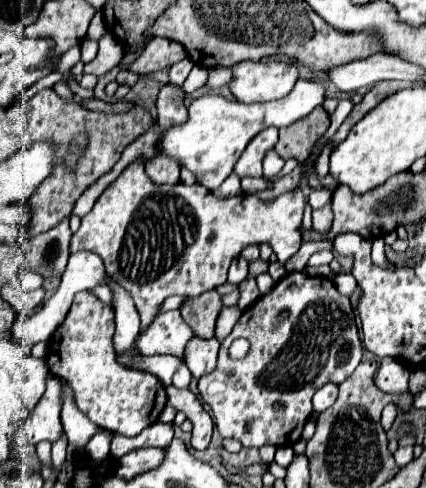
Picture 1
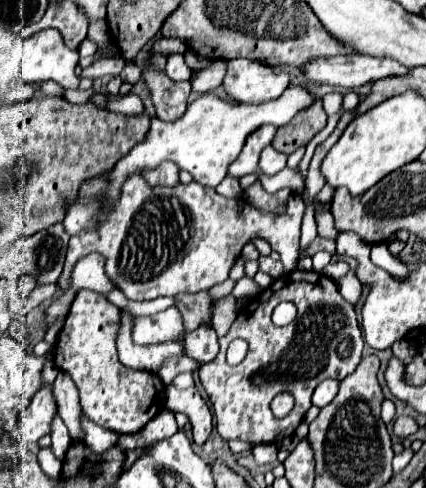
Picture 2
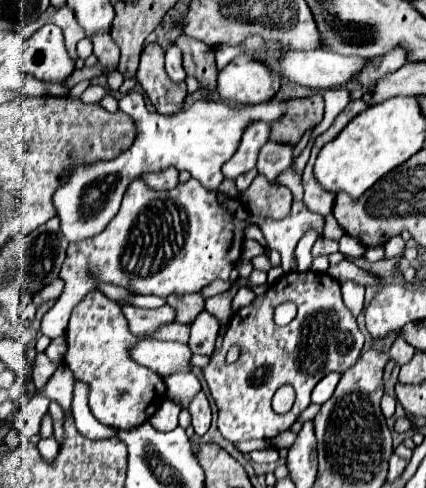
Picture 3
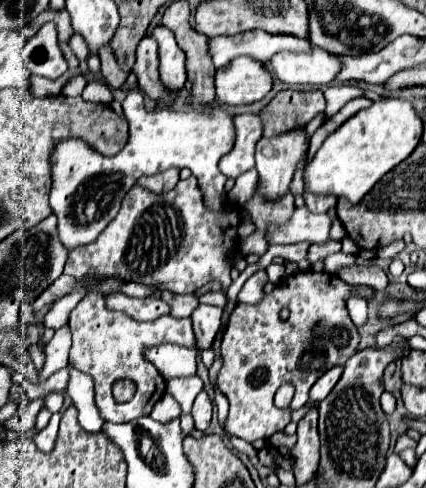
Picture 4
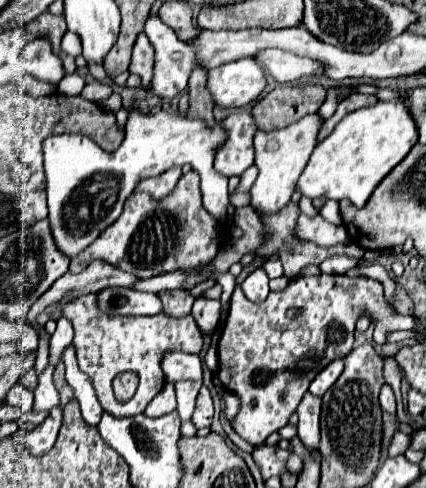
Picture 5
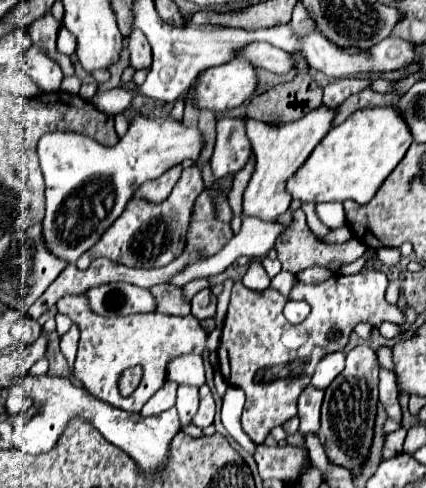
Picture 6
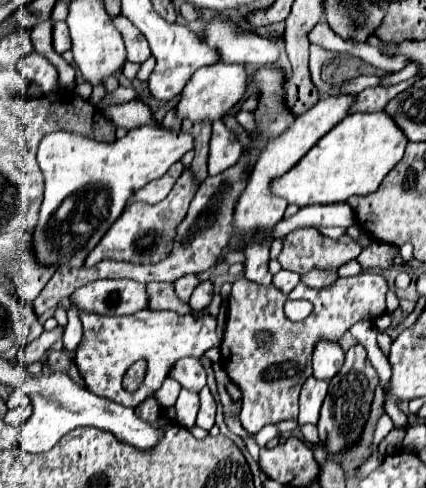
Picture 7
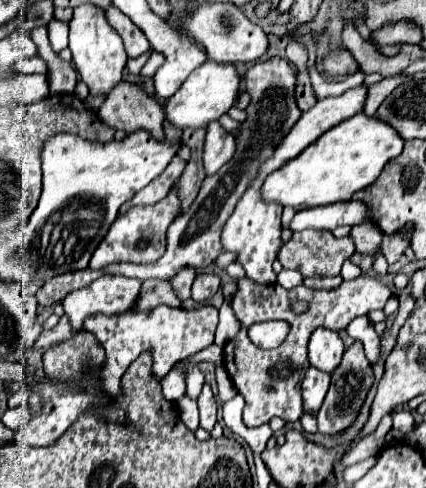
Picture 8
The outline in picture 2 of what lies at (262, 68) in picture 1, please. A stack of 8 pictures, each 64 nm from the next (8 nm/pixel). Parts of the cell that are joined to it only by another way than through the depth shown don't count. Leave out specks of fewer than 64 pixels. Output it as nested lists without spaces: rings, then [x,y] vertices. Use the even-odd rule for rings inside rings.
[[[236,58],[228,62],[224,90],[230,98],[244,104],[258,104],[278,98],[290,86],[290,74],[280,66]]]

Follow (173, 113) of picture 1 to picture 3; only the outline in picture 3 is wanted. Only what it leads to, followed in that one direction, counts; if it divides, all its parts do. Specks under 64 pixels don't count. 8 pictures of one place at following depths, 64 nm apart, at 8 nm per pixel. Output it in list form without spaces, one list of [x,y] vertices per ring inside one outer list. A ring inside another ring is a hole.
[[[148,46],[142,52],[136,78],[158,114],[170,116],[182,110],[184,98],[188,94],[186,84],[176,84],[168,80],[168,74],[164,72],[164,54],[160,46]]]

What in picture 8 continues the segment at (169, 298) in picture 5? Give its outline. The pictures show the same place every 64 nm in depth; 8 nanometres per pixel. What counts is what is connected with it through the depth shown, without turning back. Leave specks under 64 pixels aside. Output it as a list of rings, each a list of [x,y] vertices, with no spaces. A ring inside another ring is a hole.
[[[146,280],[142,284],[140,292],[140,304],[136,304],[136,310],[150,310],[156,306],[172,306],[172,308],[184,308],[182,300],[176,298],[170,282],[164,280]]]

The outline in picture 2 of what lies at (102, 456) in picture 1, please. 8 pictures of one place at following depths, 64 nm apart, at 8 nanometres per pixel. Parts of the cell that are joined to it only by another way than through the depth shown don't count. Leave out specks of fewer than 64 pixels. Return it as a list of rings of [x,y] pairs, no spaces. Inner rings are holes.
[[[82,416],[82,428],[86,430],[86,446],[90,446],[90,450],[100,456],[102,452],[106,452],[110,446],[116,444],[118,440],[118,434],[112,432],[112,430],[106,430],[106,428],[100,428],[96,424],[92,424],[86,416]]]

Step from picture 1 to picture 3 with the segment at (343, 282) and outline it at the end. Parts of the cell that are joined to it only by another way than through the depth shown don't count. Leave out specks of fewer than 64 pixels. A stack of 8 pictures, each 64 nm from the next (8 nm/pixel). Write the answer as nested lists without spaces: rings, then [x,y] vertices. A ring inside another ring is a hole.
[[[344,282],[342,298],[354,316],[358,316],[364,310],[364,286],[360,286],[356,282]]]

